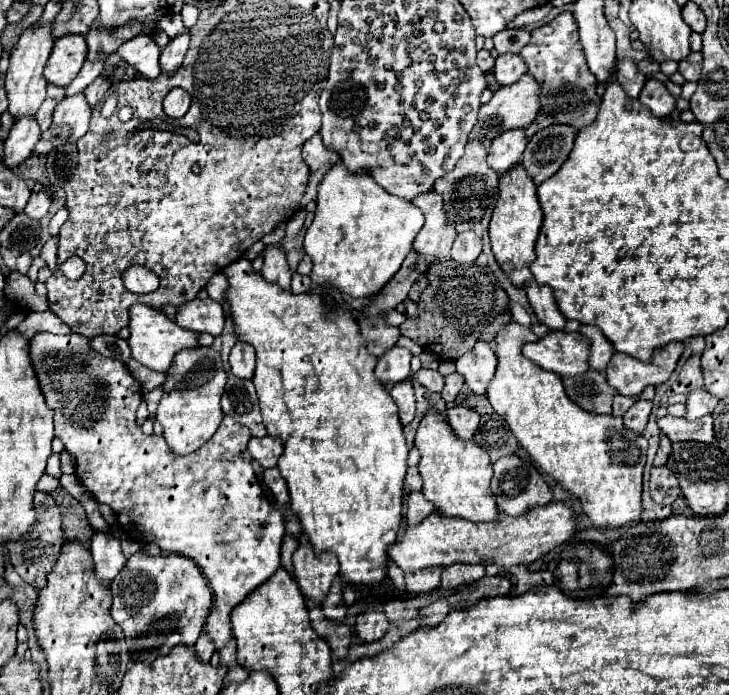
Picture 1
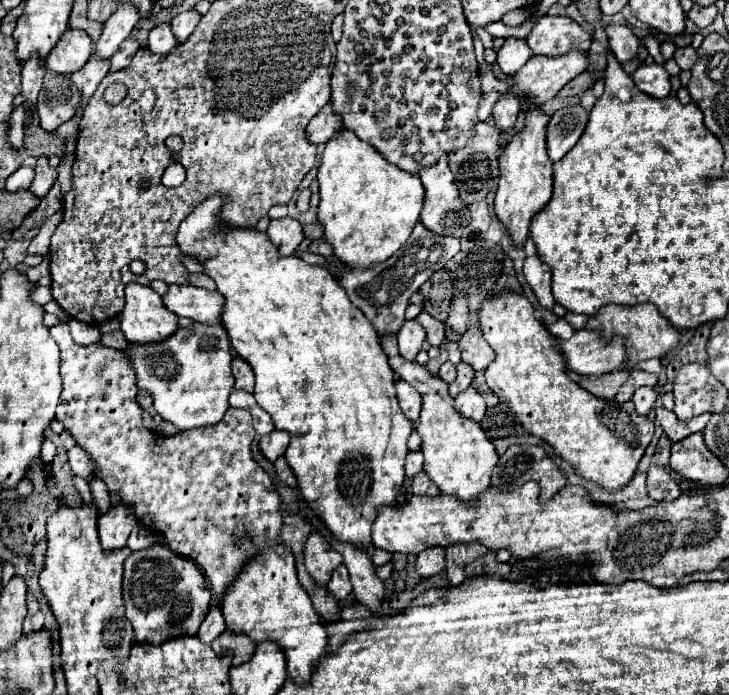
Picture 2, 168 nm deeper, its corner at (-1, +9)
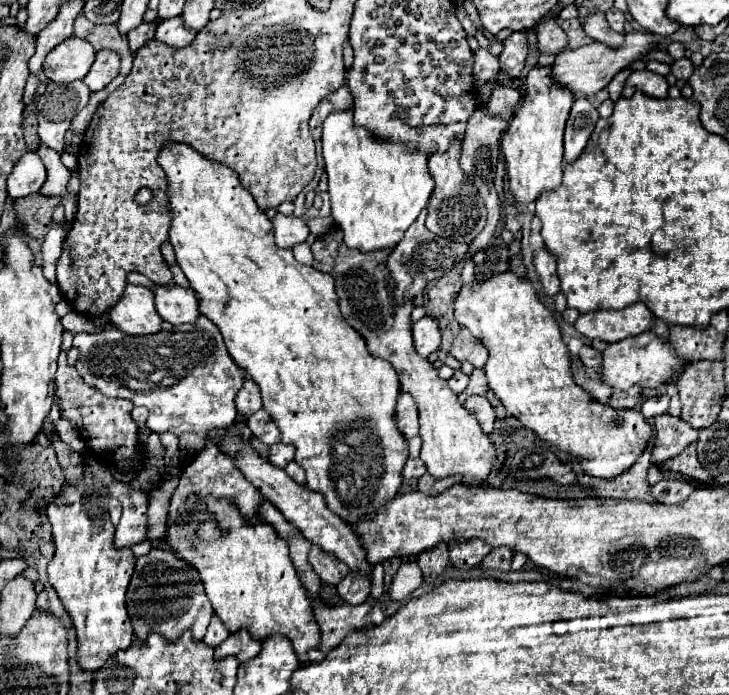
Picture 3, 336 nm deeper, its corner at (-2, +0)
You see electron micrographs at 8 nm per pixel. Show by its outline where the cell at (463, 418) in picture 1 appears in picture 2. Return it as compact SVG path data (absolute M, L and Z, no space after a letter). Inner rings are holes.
M467 388L461 394L457 394L455 408L459 412L463 412L463 416L467 416L467 418L471 418L475 422L479 422L485 416L485 410L487 410L483 396L475 388Z

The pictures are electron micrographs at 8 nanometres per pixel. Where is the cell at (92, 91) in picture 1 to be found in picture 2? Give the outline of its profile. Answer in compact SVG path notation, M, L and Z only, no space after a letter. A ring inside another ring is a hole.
M129 36L129 40L123 40L123 44L117 48L115 56L111 56L111 72L113 70L123 70L129 66L131 58L135 56L135 52L141 48L141 44Z

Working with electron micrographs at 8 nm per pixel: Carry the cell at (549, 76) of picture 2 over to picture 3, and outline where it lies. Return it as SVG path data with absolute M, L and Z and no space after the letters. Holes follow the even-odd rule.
M634 31L634 33L626 33L626 41L620 49L608 49L602 43L590 43L590 45L584 45L578 49L564 49L550 67L552 81L556 81L560 87L568 89L574 97L590 97L590 95L598 93L600 89L604 89L620 69L628 67L632 61L636 61L644 53L648 53L652 45L656 45L656 39L652 35Z

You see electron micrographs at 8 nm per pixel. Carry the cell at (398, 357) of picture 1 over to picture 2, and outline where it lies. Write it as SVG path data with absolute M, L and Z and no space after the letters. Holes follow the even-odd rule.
M405 320L403 328L399 328L397 338L399 338L399 352L405 360L415 360L419 354L423 342L425 342L425 330L417 320Z

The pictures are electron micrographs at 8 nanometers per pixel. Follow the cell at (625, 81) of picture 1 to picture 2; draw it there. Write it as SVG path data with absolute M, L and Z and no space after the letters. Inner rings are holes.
M613 24L613 26L607 26L605 28L605 34L609 38L609 48L611 52L615 54L615 58L623 64L631 58L635 58L637 54L637 48L639 48L639 40L637 36L631 32L631 28L627 26L619 26L619 24Z

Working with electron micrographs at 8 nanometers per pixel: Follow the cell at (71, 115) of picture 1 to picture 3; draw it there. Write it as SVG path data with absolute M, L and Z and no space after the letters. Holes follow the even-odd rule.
M100 51L96 53L96 61L88 71L88 75L82 79L82 83L88 85L90 91L100 91L118 75L118 69L120 69L120 59L116 57L116 53Z

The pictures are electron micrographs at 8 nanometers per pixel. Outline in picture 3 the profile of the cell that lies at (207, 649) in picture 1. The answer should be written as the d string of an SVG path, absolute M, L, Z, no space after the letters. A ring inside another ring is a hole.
M212 617L210 627L208 627L206 635L204 635L204 643L206 643L206 645L212 645L212 647L216 647L216 645L218 645L218 643L222 643L228 635L230 635L230 631L224 627L224 623L220 621L220 617Z

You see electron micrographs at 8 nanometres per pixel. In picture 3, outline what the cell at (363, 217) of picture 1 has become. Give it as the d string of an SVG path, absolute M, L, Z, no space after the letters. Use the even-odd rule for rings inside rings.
M352 111L326 117L322 127L322 147L332 219L342 229L344 243L362 253L380 249L392 251L432 195L434 179L426 167L426 153L410 153L398 143L370 137L352 123Z

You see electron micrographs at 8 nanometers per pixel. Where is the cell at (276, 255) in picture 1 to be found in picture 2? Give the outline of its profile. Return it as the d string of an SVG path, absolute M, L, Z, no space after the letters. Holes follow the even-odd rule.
M289 216L279 218L279 220L271 220L267 234L269 234L269 240L279 246L279 254L283 254L283 256L293 254L305 238L301 224Z

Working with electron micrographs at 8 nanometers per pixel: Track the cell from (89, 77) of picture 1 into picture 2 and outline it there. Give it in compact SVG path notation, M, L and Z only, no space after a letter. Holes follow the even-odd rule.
M121 4L119 10L115 10L113 16L105 22L103 34L95 44L95 54L101 58L111 58L119 48L119 44L131 34L137 20L139 20L139 12L135 4Z

